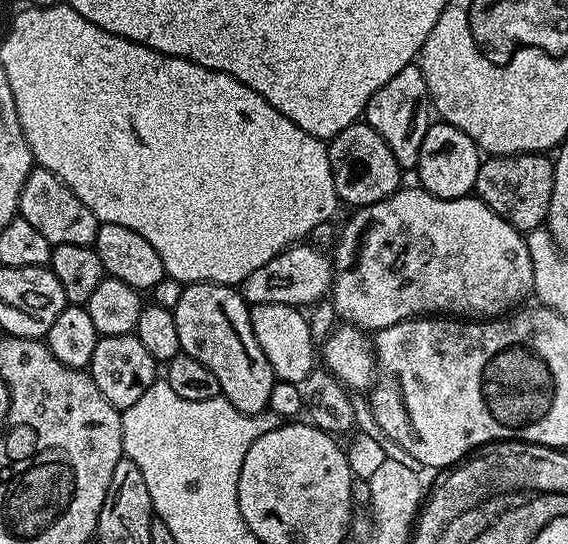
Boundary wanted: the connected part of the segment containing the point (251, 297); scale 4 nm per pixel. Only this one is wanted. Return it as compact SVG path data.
M299 242L285 248L272 262L264 262L260 270L252 270L248 278L242 281L240 291L247 304L293 304L307 306L314 304L322 295L331 291L334 283L334 265L331 257L322 252L317 252L310 242Z

